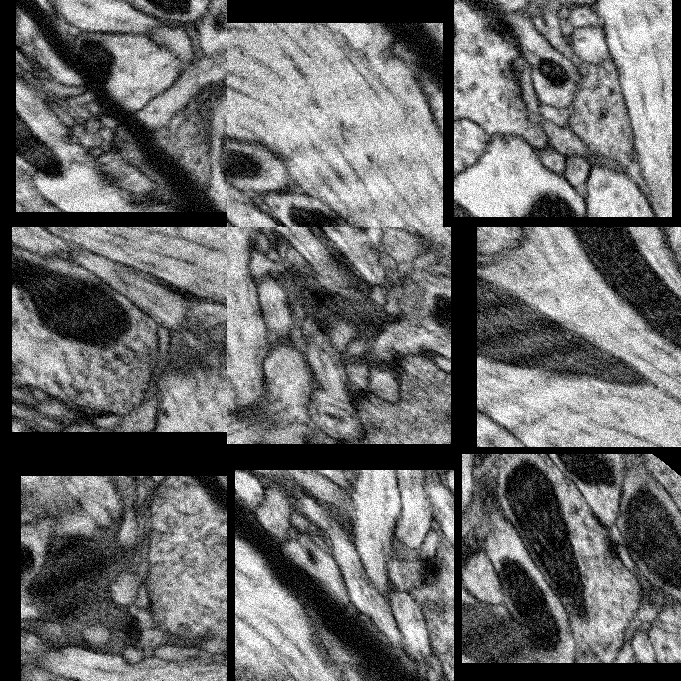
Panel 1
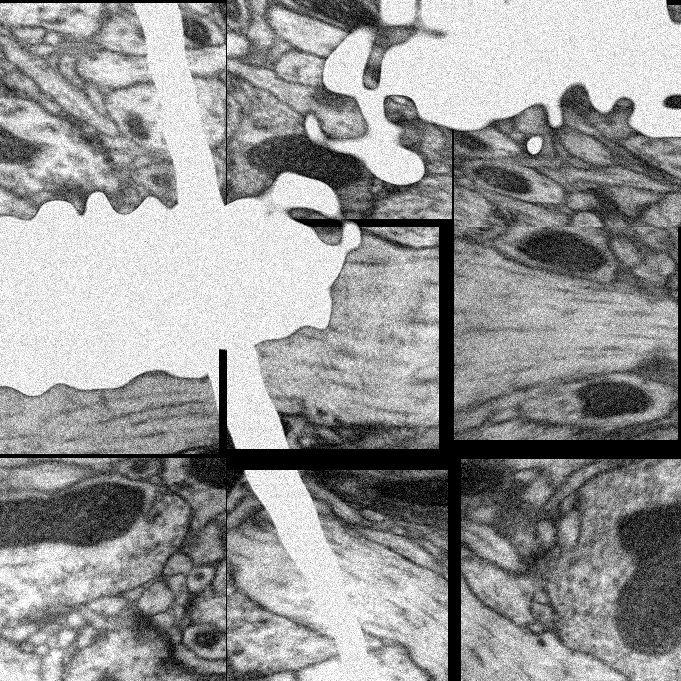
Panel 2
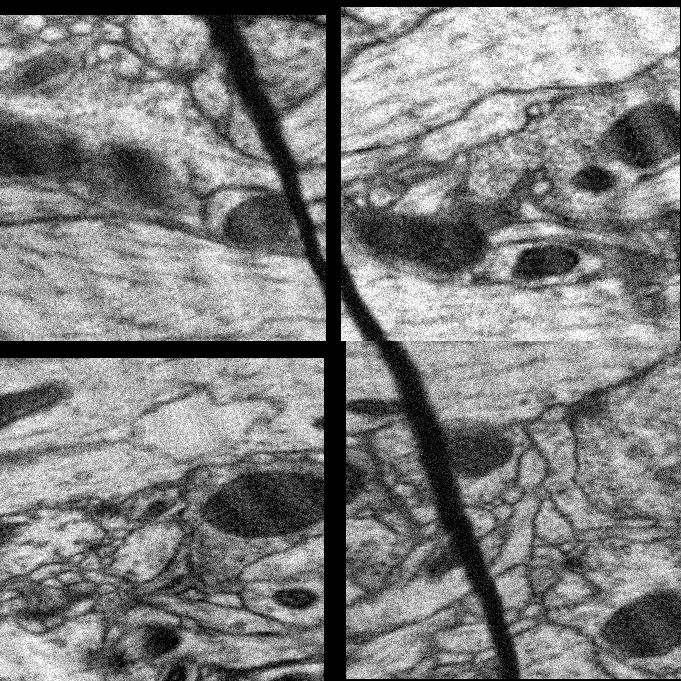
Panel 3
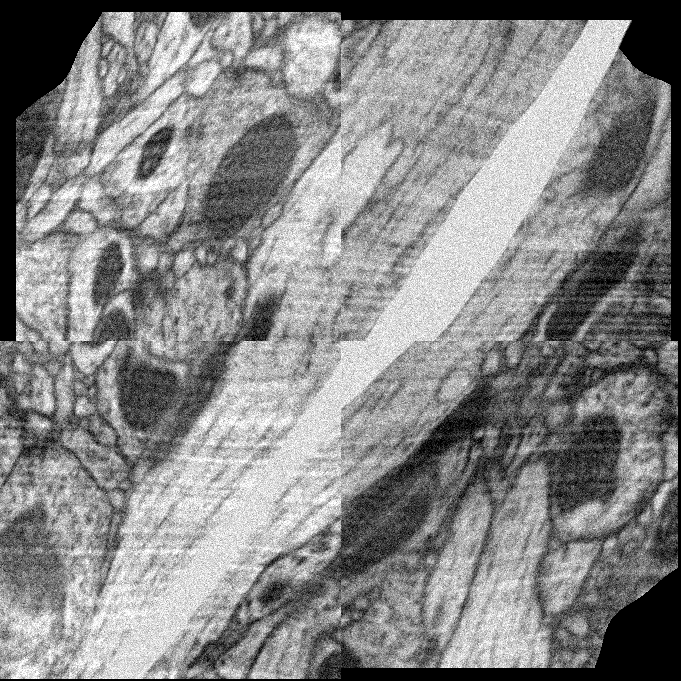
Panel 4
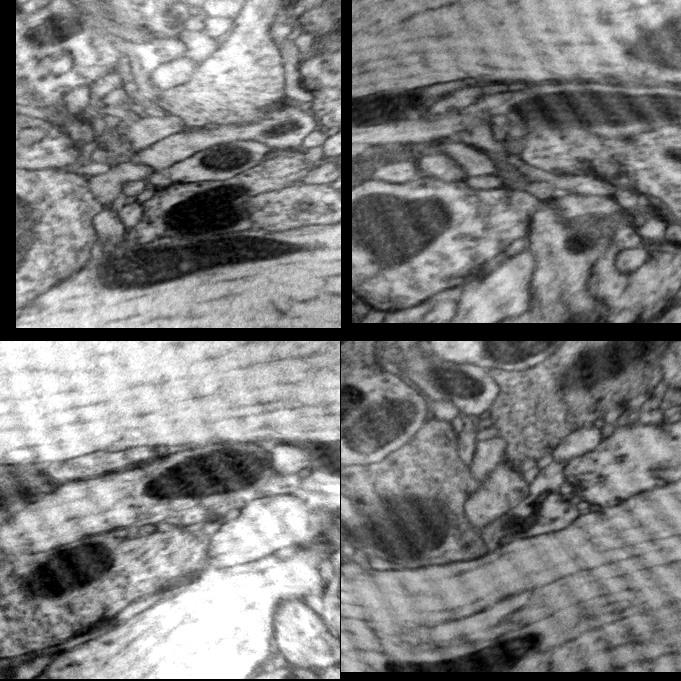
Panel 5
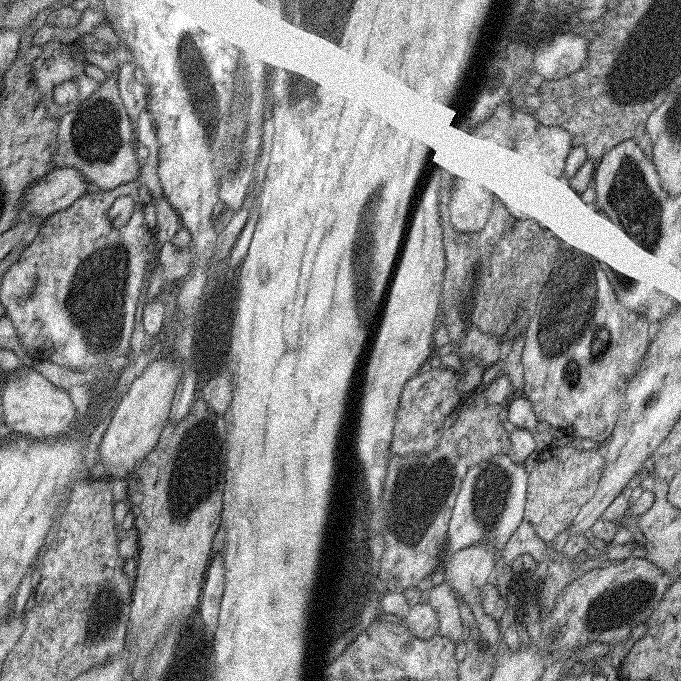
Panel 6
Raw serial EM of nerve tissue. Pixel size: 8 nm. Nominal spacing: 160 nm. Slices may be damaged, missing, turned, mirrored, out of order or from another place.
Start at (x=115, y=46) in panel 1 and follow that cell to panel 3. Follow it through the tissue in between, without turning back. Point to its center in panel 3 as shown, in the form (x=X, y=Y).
(x=147, y=549)

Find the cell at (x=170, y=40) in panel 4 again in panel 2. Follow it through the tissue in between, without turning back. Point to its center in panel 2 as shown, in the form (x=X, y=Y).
(x=472, y=138)

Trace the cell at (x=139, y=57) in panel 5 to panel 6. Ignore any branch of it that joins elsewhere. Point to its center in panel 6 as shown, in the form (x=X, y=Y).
(x=525, y=540)

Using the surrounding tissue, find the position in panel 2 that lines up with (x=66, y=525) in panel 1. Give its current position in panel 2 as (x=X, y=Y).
(x=619, y=345)

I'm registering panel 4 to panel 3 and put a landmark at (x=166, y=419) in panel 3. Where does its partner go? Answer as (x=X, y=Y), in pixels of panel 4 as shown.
(x=367, y=172)

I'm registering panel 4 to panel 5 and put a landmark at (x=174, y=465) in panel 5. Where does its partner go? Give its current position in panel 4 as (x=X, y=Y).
(x=350, y=531)

